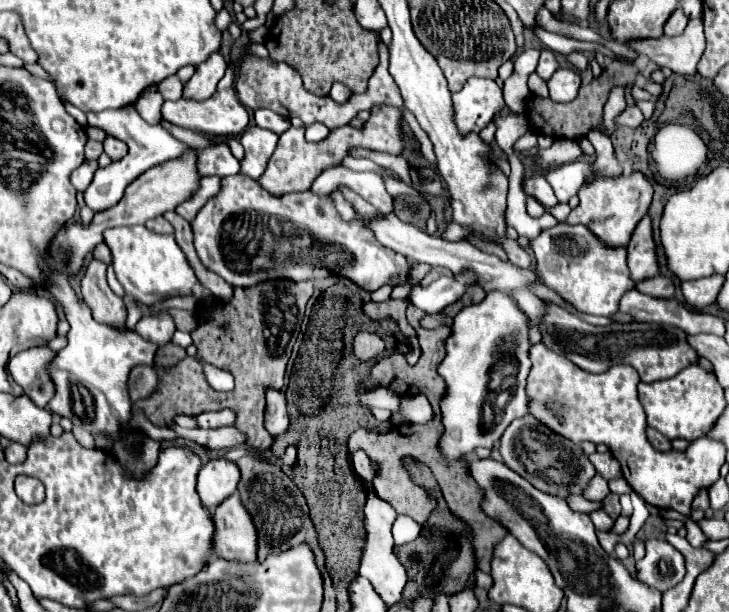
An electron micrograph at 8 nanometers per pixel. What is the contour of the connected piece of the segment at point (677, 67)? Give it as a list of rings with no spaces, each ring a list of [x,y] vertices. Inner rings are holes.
[[[690,20],[680,36],[662,36],[656,40],[632,40],[630,44],[636,52],[648,56],[650,60],[668,66],[676,74],[696,76],[698,62],[704,52],[704,32],[702,20]]]

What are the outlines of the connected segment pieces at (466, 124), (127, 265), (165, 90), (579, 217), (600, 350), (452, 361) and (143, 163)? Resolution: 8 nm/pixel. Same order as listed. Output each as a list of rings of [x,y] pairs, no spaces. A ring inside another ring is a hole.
[[[488,78],[468,80],[460,92],[452,94],[452,104],[454,104],[454,124],[462,136],[470,132],[480,134],[486,128],[486,124],[506,106],[502,98],[502,88],[494,80],[488,80]]]
[[[116,226],[104,232],[104,242],[112,250],[112,266],[126,294],[142,304],[156,304],[172,296],[192,296],[212,300],[212,292],[200,284],[186,256],[170,234],[156,234],[146,226]]]
[[[176,75],[164,79],[158,84],[158,92],[164,100],[178,100],[183,94],[183,84]]]
[[[640,172],[612,180],[594,180],[594,184],[588,184],[588,188],[580,192],[580,204],[570,212],[564,224],[584,224],[608,248],[622,248],[628,244],[636,224],[648,212],[652,192],[652,184]]]
[[[544,302],[546,310],[536,328],[546,334],[542,342],[556,354],[566,356],[578,368],[586,372],[600,374],[616,364],[630,364],[638,370],[642,382],[656,382],[672,378],[686,366],[698,364],[698,352],[688,344],[688,334],[676,326],[664,324],[640,324],[640,322],[626,322],[626,324],[610,324],[610,326],[592,326],[580,320],[578,316],[566,312],[554,302]]]
[[[502,292],[488,294],[480,304],[462,308],[446,338],[446,356],[438,366],[438,374],[446,382],[446,392],[440,400],[444,432],[438,440],[438,450],[446,462],[468,456],[474,448],[492,448],[514,418],[528,414],[530,396],[526,394],[528,360],[528,316],[520,312],[514,298]],[[498,364],[512,364],[512,388],[490,390],[490,378]]]
[[[118,108],[118,110],[102,110],[102,112],[88,112],[88,126],[94,126],[94,128],[100,128],[104,130],[108,136],[116,136],[120,140],[124,140],[128,144],[128,154],[118,160],[116,164],[110,164],[106,168],[100,168],[96,170],[94,174],[94,180],[92,184],[86,188],[84,192],[84,202],[94,210],[94,212],[100,212],[100,210],[106,210],[114,204],[120,202],[120,198],[124,196],[124,188],[136,180],[140,174],[144,174],[148,168],[154,168],[162,162],[168,162],[168,160],[176,160],[180,156],[184,156],[184,152],[188,152],[190,148],[176,140],[162,124],[146,124],[138,112],[134,108]]]

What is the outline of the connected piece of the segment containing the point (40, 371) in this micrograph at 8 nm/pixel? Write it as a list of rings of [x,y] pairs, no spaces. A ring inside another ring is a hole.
[[[36,346],[16,354],[8,362],[8,372],[14,382],[20,384],[24,388],[24,394],[40,408],[46,408],[46,404],[56,394],[48,372],[48,364],[54,360],[54,356],[56,354],[48,346]]]

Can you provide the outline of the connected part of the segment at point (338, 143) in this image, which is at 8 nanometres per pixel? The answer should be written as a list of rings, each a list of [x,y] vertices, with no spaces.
[[[376,104],[370,110],[370,118],[364,122],[362,128],[352,128],[352,126],[342,126],[338,130],[332,130],[330,136],[318,144],[310,144],[304,140],[304,128],[290,128],[286,130],[280,140],[278,146],[272,154],[272,158],[268,160],[266,172],[258,178],[258,182],[262,184],[262,188],[266,188],[270,194],[280,196],[284,192],[300,192],[300,190],[308,190],[312,186],[312,182],[326,170],[332,166],[342,164],[342,160],[346,156],[350,156],[350,152],[354,148],[366,148],[366,150],[376,150],[376,152],[388,152],[388,154],[400,154],[406,146],[408,146],[408,136],[402,132],[400,128],[400,120],[402,120],[402,112],[398,108],[392,108],[390,104]]]

